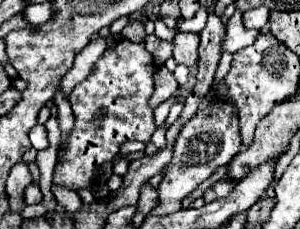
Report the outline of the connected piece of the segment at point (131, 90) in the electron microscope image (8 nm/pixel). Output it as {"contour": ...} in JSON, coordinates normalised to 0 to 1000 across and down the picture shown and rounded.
{"contour":[[[407,170],[380,214],[347,223],[333,266],[313,284],[313,310],[260,362],[227,424],[253,528],[220,624],[207,633],[207,659],[193,659],[193,712],[173,773],[180,808],[240,834],[307,817],[320,738],[340,712],[373,703],[407,624],[500,616],[520,563],[513,485],[493,459],[493,432],[513,406],[513,310],[520,275],[480,188]]]}

